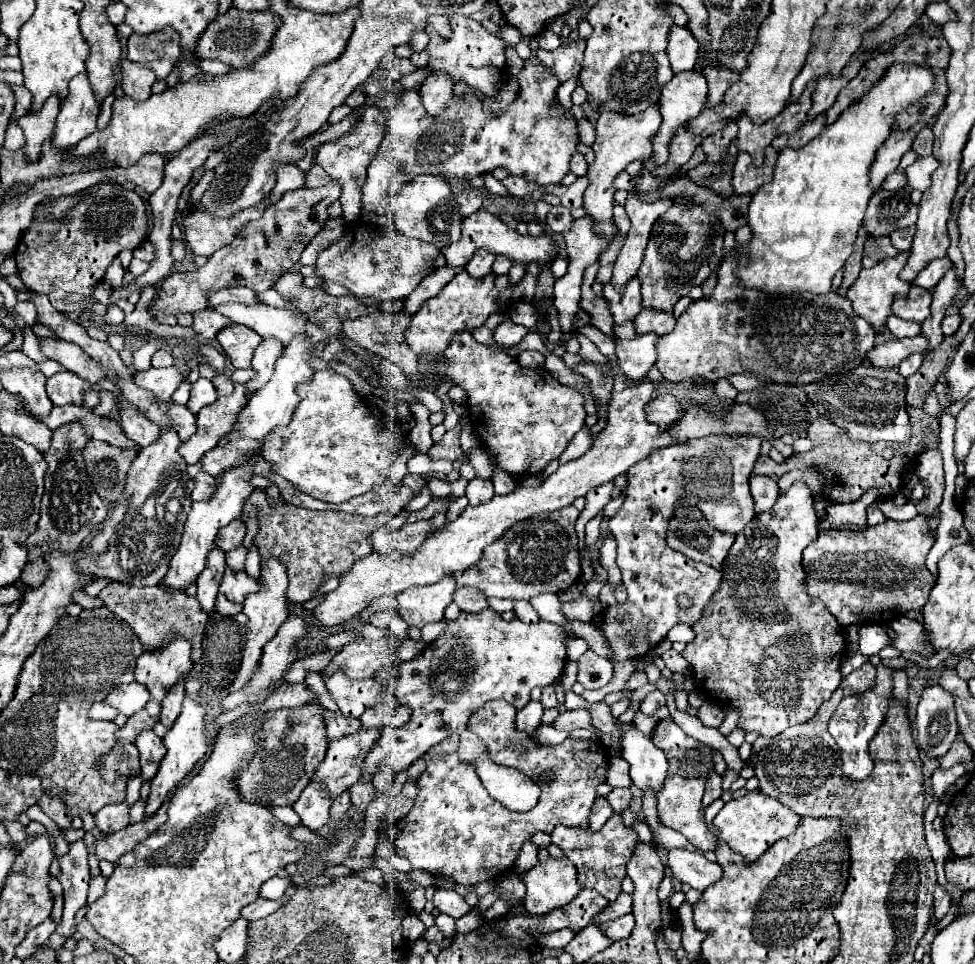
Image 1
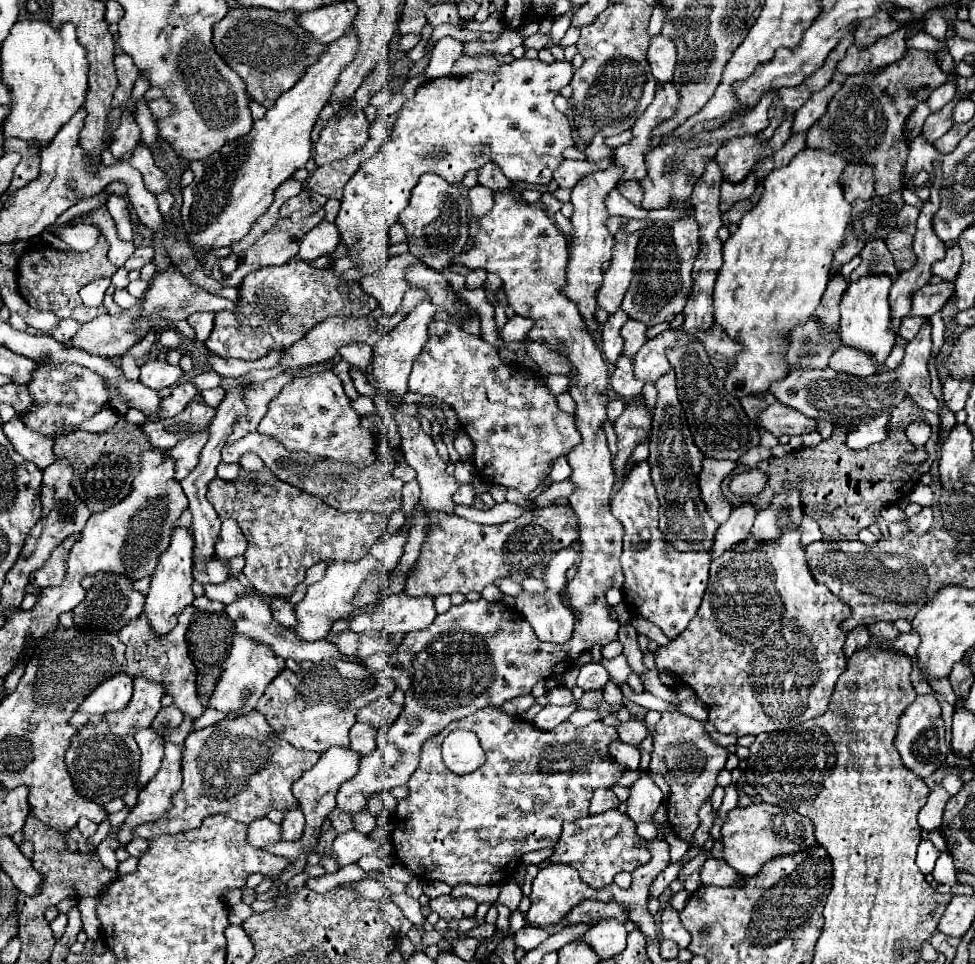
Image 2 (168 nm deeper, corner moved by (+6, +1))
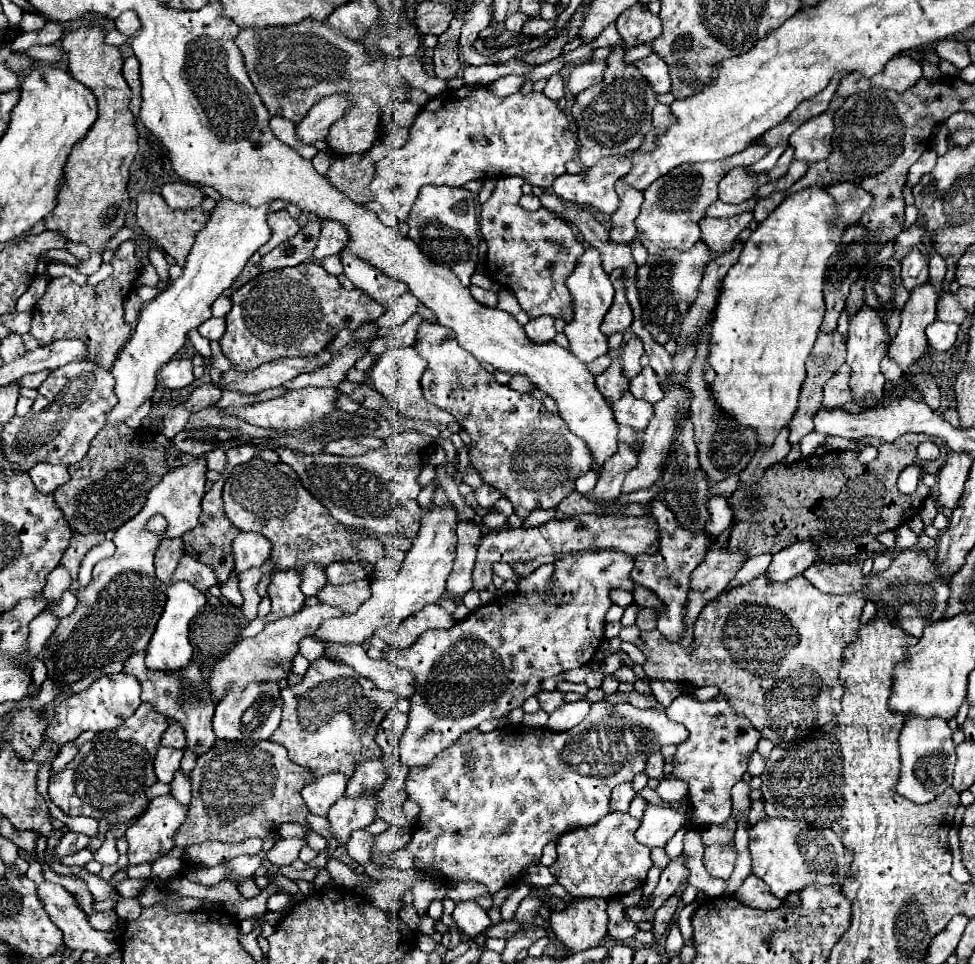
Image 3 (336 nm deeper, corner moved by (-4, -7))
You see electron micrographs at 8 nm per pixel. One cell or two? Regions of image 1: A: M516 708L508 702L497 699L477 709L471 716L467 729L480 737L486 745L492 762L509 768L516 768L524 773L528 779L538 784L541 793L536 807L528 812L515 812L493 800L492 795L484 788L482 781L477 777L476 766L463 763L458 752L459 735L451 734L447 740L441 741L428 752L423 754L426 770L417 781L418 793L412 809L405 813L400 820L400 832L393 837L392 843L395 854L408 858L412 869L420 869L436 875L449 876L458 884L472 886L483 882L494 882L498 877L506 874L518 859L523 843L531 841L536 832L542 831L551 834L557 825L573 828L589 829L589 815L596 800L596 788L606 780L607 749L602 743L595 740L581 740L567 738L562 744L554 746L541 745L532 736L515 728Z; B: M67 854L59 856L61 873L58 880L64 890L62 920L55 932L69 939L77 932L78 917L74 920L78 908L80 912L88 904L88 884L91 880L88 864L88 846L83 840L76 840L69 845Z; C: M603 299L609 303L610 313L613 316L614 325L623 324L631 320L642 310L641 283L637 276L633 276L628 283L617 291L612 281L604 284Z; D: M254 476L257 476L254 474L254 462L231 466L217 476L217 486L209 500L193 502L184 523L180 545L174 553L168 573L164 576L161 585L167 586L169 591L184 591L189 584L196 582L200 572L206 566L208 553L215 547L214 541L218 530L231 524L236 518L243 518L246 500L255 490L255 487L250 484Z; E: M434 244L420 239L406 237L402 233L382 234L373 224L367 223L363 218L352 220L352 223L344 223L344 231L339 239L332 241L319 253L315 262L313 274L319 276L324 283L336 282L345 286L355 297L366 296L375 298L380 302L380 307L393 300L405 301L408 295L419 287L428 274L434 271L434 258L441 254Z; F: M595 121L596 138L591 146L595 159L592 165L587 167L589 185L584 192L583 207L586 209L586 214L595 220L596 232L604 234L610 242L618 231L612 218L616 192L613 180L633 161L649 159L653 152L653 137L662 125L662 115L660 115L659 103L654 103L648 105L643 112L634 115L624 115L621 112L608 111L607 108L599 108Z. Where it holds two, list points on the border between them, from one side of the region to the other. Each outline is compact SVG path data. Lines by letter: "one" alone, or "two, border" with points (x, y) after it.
A: one
B: one
C: one
D: one
E: one
F: one

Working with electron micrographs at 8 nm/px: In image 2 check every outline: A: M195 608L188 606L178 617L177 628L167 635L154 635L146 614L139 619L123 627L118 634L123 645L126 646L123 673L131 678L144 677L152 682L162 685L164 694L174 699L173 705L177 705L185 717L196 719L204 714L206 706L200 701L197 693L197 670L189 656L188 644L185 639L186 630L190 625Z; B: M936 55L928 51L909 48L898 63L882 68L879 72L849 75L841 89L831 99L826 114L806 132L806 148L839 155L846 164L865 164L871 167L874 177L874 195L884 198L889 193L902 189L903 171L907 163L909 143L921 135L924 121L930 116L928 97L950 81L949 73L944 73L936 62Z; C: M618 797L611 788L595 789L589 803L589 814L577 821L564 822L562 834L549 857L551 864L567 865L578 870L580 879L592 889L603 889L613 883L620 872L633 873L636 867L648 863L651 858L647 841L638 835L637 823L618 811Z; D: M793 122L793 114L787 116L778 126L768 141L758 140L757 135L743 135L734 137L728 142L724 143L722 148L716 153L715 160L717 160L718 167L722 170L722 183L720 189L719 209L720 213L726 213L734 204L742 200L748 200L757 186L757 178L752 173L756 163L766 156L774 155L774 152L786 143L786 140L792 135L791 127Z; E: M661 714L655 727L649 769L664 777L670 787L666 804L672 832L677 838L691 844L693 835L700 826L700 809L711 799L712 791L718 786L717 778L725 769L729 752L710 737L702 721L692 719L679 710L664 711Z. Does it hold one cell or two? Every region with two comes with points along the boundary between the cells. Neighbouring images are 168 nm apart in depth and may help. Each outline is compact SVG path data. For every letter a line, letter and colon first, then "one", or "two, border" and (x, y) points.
A: one
B: two, border (926, 101), (922, 100), (911, 111), (905, 123), (903, 136), (909, 142)
C: two, border (616, 809), (610, 808), (597, 814), (589, 814)
D: two, border (751, 173), (738, 182), (722, 180)
E: one

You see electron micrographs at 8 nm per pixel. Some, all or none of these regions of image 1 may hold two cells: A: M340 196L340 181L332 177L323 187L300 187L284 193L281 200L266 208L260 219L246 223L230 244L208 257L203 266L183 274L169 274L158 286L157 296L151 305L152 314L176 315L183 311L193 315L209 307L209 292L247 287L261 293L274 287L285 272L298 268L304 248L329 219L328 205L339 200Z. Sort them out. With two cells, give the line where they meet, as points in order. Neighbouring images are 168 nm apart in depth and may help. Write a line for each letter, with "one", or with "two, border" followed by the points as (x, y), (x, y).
A: one

